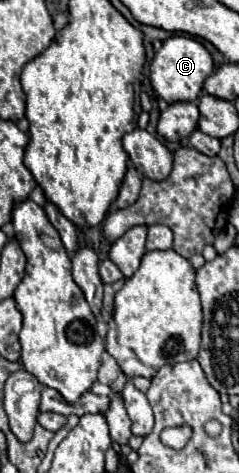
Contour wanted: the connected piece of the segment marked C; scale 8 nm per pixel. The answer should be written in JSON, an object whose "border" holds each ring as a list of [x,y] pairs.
{"border":[[[171,37],[155,53],[149,69],[151,69],[151,73],[149,73],[151,85],[163,101],[167,101],[167,103],[195,101],[203,91],[205,79],[213,73],[213,59],[211,59],[209,51],[197,39]]]}

